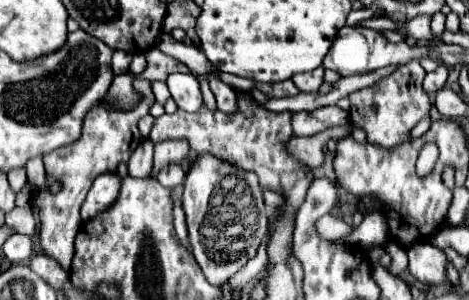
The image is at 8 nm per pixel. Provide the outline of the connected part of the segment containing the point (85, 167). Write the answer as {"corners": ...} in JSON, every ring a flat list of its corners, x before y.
{"corners":[[136,79,134,87,142,95,142,101,136,105,134,115,130,115,130,111,120,111,108,104,98,103,84,121,80,141,68,145,66,149,56,149,54,153,44,157,46,187,38,189,34,199,40,211,40,245,46,255,54,257,64,267,64,271,70,269,70,253,74,257,74,239,80,229,78,209,86,199,92,181,102,173,110,173,112,169,117,169,122,161,128,161,142,141,142,135,138,131,138,119,150,113,154,93,150,89,150,81]]}

